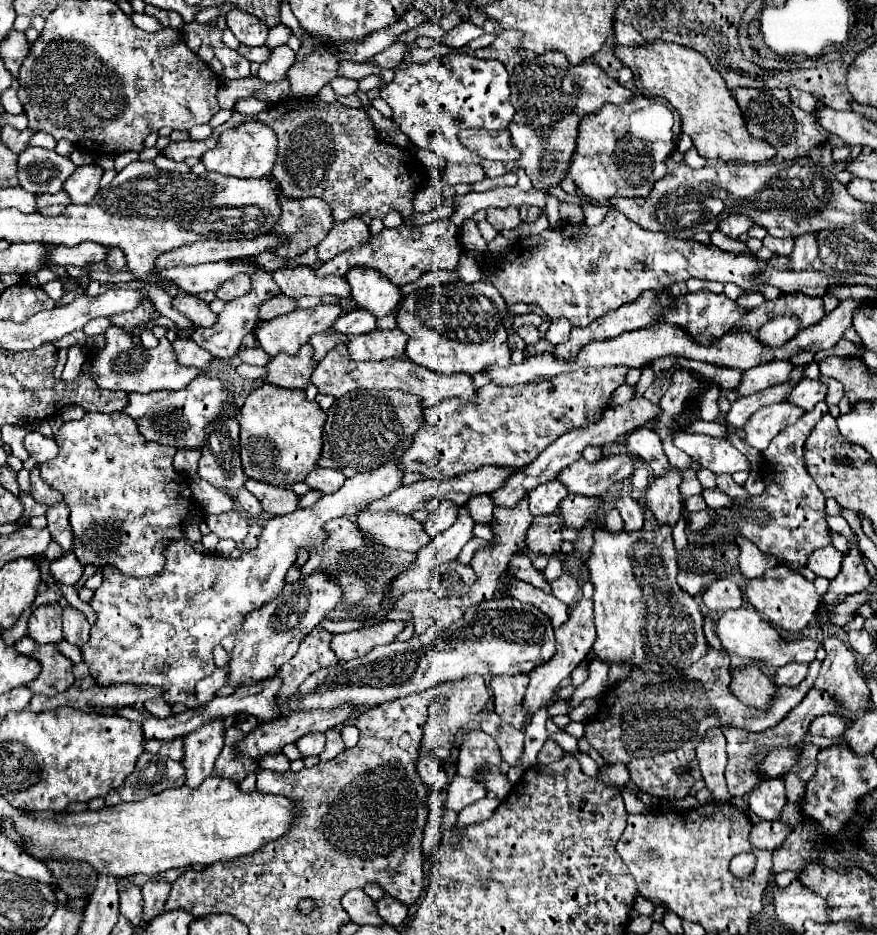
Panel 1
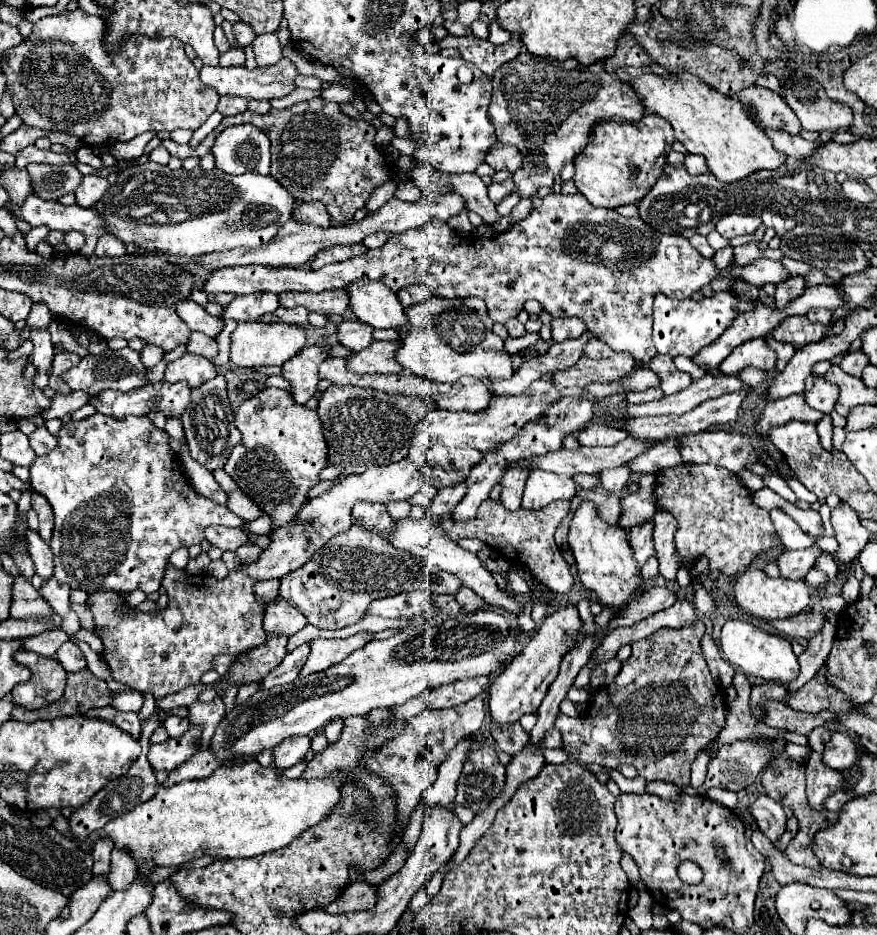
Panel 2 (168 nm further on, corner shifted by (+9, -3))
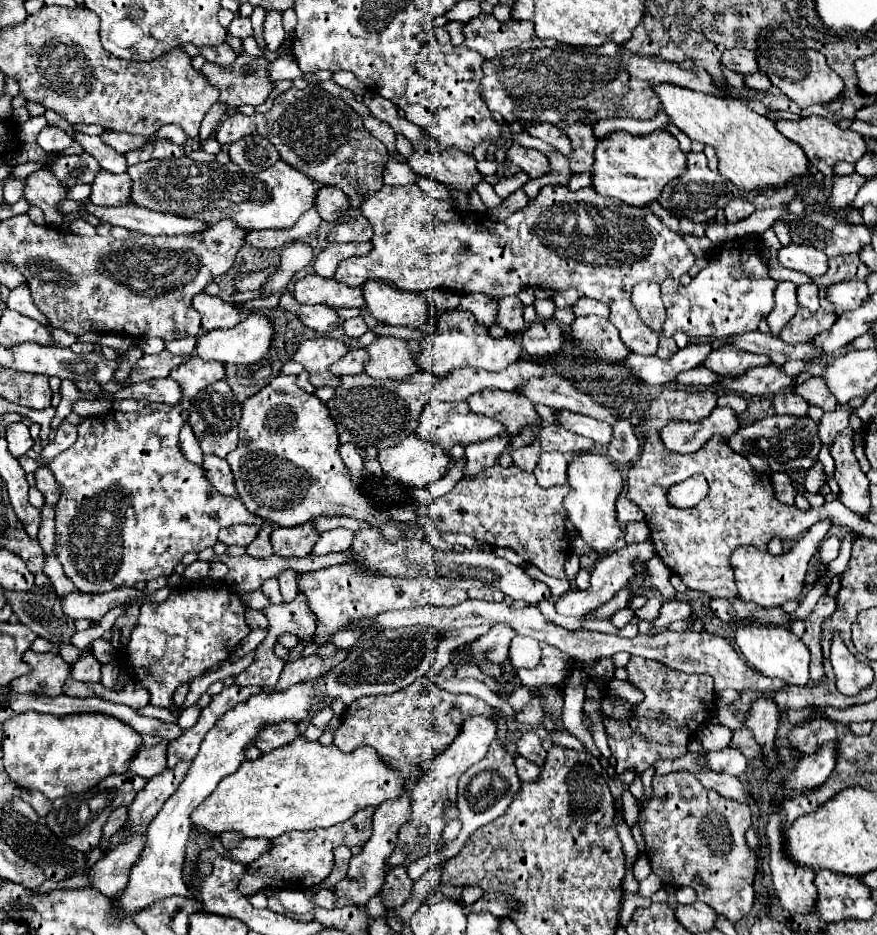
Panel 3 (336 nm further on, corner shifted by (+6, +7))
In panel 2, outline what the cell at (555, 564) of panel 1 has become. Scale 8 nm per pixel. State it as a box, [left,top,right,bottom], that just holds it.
[519,599,537,635]

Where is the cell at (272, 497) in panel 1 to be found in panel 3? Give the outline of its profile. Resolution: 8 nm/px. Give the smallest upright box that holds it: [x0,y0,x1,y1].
[204,455,236,497]

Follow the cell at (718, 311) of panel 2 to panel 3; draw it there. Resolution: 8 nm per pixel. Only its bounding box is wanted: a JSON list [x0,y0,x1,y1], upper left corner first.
[662,237,776,337]

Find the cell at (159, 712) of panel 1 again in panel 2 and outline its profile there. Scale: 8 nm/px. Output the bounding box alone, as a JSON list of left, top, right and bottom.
[111,691,143,713]

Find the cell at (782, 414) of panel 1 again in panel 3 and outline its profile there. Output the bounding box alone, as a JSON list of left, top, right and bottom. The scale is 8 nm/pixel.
[794,377,838,411]

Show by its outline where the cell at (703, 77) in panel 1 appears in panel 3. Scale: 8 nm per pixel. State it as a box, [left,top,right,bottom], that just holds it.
[654,83,810,193]

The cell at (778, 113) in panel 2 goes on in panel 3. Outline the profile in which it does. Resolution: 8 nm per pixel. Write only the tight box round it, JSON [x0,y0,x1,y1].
[744,71,772,91]

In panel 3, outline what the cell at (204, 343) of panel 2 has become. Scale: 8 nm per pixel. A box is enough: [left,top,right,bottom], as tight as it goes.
[164,339,194,357]

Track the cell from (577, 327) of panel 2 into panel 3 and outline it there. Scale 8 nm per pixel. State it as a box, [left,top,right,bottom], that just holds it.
[574,297,610,319]

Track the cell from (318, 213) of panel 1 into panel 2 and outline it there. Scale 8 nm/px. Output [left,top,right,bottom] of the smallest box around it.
[293,203,331,227]

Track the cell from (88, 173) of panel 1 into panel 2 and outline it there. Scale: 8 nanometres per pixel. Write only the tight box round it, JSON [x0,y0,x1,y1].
[75,175,109,207]

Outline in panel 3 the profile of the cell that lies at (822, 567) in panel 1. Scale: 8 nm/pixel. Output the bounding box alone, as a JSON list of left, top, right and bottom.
[820,537,840,565]

